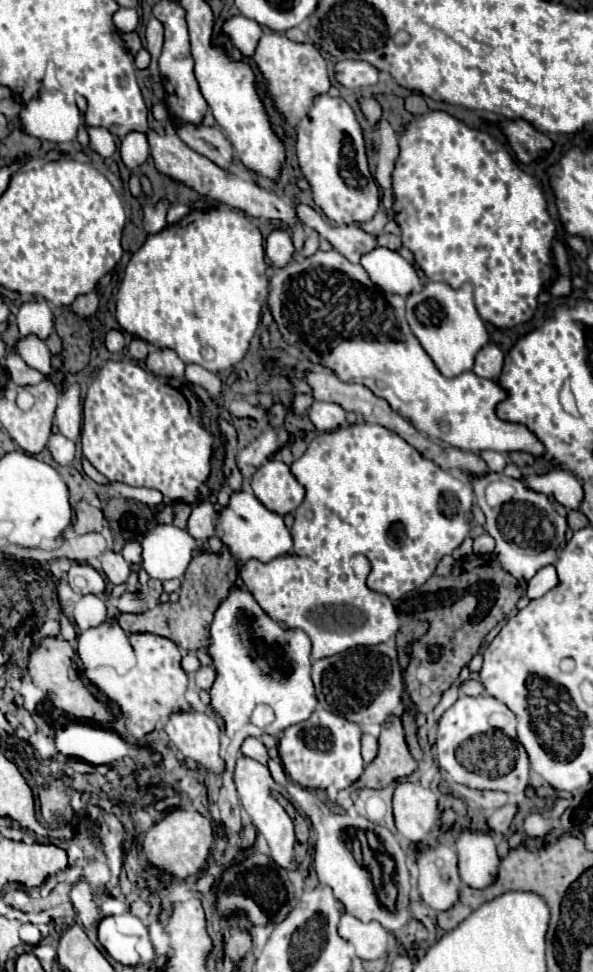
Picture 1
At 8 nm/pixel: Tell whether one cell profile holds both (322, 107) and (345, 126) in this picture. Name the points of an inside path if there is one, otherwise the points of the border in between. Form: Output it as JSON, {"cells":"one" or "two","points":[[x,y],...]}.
{"cells":"one","points":[[334,116]]}

